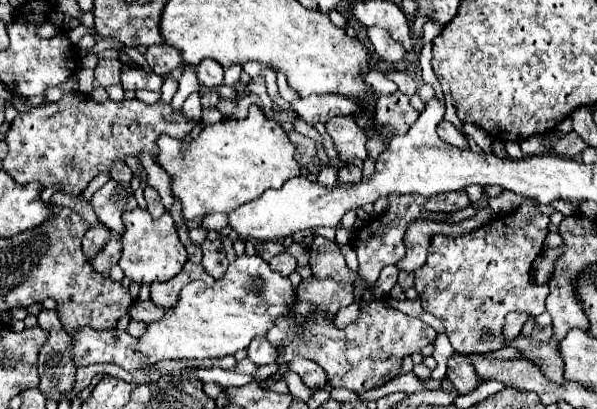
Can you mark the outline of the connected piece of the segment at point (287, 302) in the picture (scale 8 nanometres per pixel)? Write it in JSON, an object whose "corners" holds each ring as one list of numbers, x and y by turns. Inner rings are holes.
{"corners":[[238,257,222,279,214,285,206,285,202,281,188,283,178,297,178,305,168,309,164,319,150,323,144,335,140,337,138,351,148,355,150,363,160,363,164,359,206,359,206,357,226,357,244,351,254,337,266,337,266,333,274,327,278,317,294,317,292,305,298,301,296,289,288,281,288,277,278,275,270,269,270,265,260,257]]}

